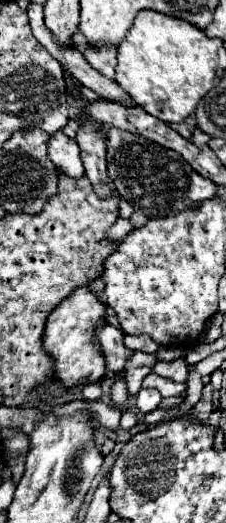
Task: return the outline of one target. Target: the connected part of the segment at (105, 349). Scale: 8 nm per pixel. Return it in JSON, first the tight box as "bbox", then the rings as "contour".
{"bbox":[97,325,127,375],"contour":[[[105,325],[97,333],[97,341],[107,361],[107,373],[111,375],[111,371],[123,371],[123,359],[127,357],[127,347],[123,345],[123,331],[113,325]]]}

